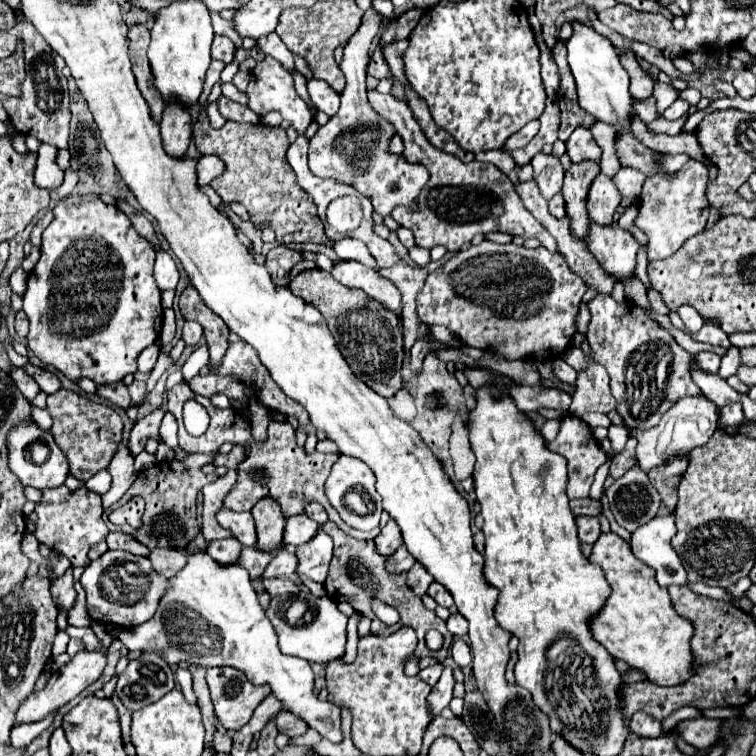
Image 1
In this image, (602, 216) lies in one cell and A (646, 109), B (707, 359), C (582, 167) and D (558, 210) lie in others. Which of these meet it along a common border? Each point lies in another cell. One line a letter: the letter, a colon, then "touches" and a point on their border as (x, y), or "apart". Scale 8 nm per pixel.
A: apart
B: apart
C: touches (586, 197)
D: apart

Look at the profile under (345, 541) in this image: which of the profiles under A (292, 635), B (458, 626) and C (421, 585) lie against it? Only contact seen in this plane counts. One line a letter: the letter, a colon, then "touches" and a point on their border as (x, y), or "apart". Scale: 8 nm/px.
A: touches (331, 597)
B: touches (449, 630)
C: touches (411, 587)

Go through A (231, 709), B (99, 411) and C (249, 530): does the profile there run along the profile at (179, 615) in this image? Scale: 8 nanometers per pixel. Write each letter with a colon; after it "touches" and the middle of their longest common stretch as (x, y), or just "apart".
A: touches (245, 675)
B: apart
C: apart

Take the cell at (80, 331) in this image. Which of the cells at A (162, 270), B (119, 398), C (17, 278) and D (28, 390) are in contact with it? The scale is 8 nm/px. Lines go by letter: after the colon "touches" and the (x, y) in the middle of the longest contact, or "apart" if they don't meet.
A: touches (152, 272)
B: touches (109, 383)
C: touches (26, 285)
D: apart

